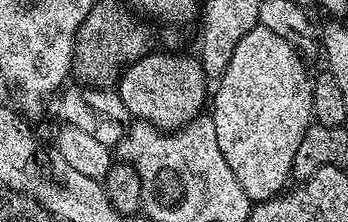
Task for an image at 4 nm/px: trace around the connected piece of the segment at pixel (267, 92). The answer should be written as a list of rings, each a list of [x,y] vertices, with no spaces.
[[[259,24],[248,32],[248,36],[240,39],[240,44],[236,44],[236,52],[232,52],[228,68],[217,79],[218,91],[212,94],[216,141],[220,143],[220,152],[224,152],[224,160],[228,160],[228,168],[232,168],[236,181],[240,183],[240,188],[244,188],[251,203],[267,202],[269,198],[283,193],[288,186],[286,181],[294,174],[296,148],[300,148],[300,140],[304,140],[304,132],[312,124],[314,116],[312,74],[306,71],[302,62],[305,62],[303,55],[288,44],[284,36],[276,36],[272,28]]]

